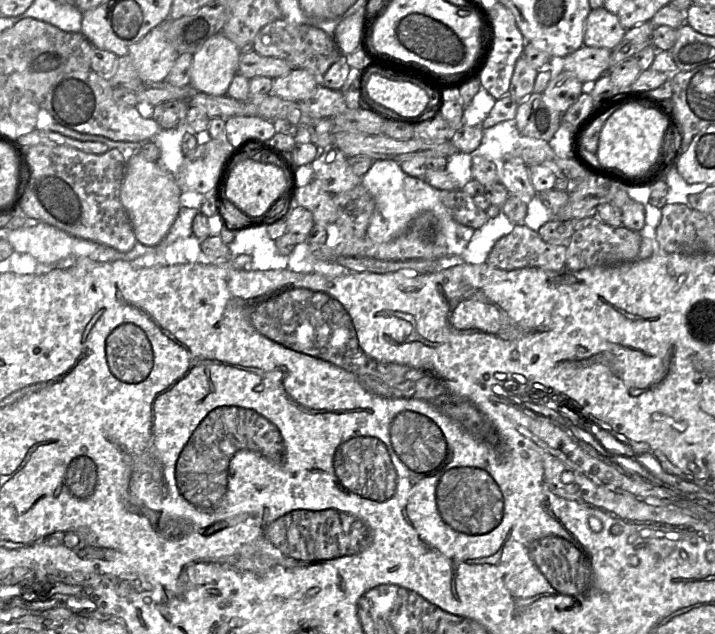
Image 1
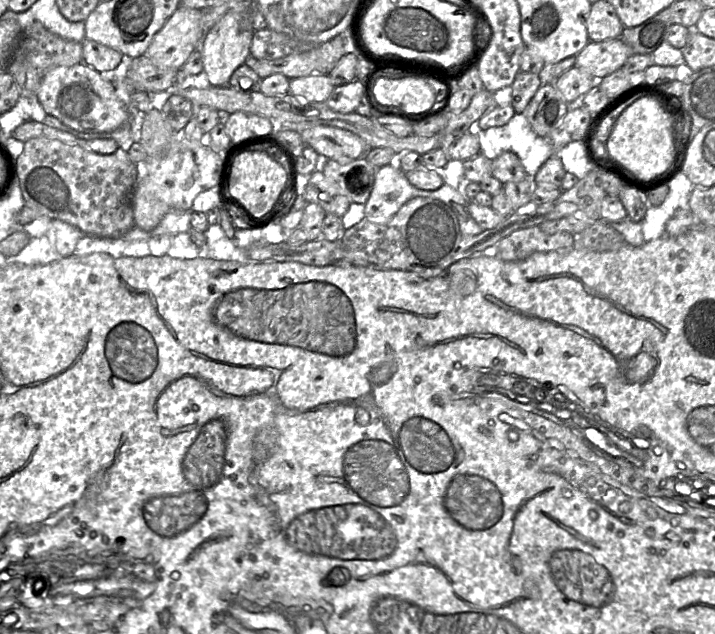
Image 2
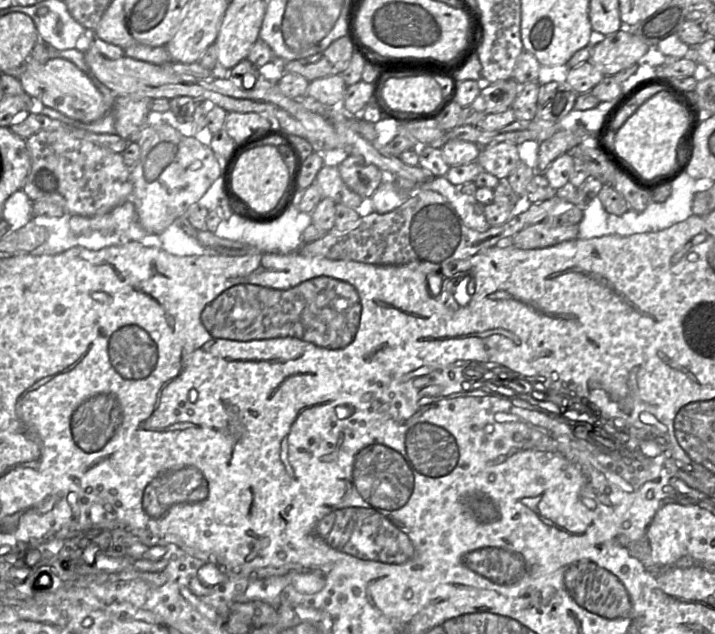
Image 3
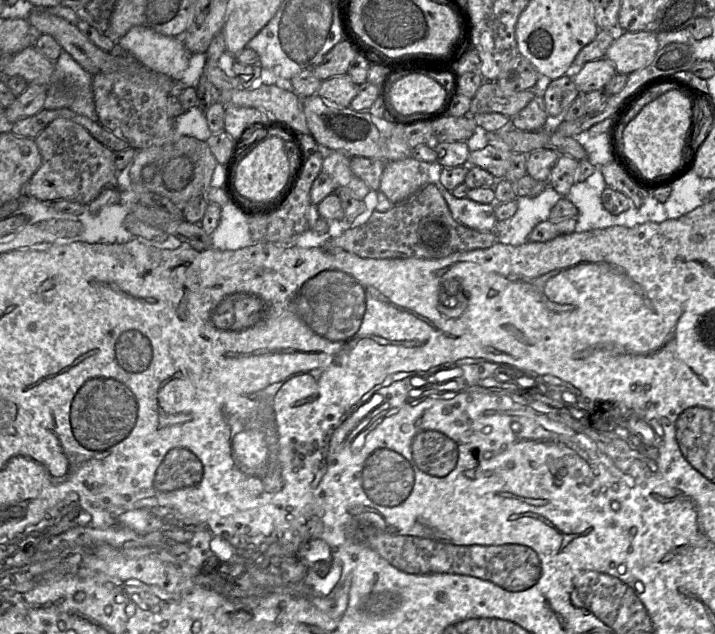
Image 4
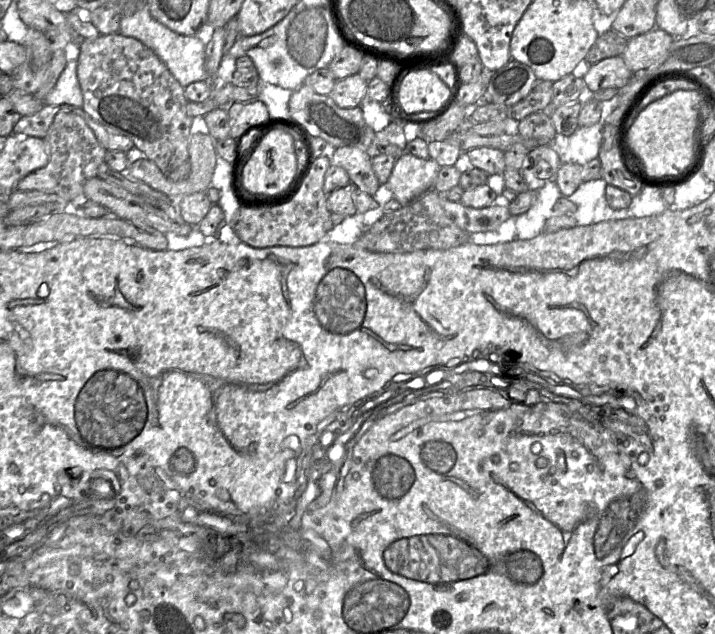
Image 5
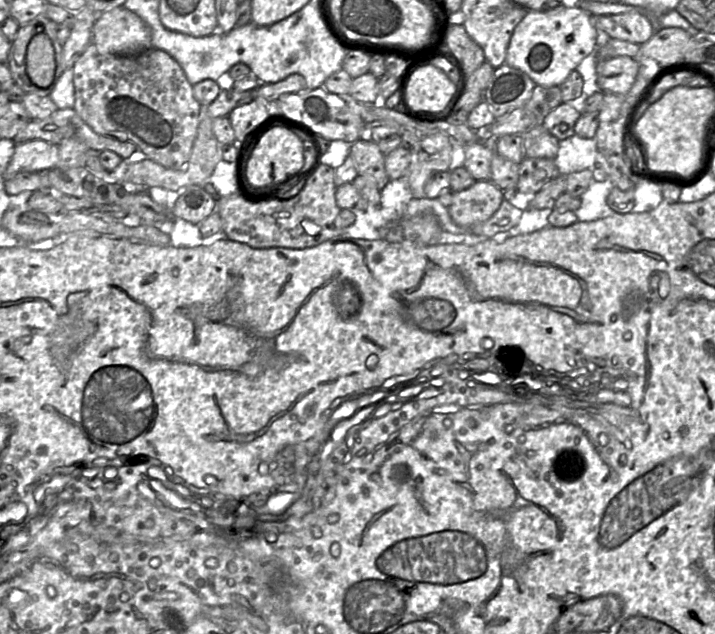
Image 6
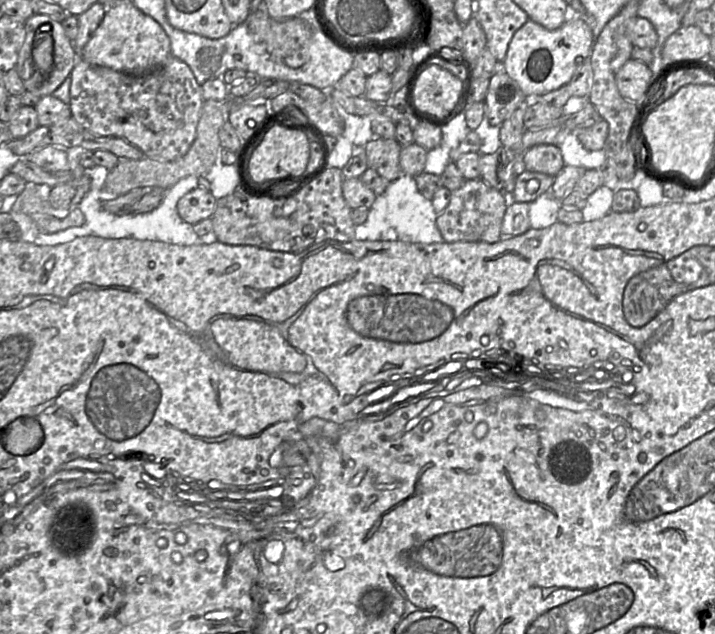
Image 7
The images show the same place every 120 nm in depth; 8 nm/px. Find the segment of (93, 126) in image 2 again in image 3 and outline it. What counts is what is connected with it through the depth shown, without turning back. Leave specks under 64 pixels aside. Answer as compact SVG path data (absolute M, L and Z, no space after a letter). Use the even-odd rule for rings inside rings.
M54 57L46 63L26 63L14 74L19 78L23 90L31 98L37 98L45 106L83 123L95 122L109 113L103 96L91 79L72 62Z

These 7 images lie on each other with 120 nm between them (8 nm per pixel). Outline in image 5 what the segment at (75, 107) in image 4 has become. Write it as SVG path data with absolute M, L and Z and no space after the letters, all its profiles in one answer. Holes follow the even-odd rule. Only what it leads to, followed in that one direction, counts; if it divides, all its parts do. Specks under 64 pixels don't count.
M70 58L56 85L45 98L44 104L72 105L82 108L83 94L77 77L77 60Z

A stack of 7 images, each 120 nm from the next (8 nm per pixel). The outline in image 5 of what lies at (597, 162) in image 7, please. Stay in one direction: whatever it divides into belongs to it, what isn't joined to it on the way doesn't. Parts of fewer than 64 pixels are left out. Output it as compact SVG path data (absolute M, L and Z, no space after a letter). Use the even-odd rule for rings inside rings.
M599 121L589 127L578 126L570 136L556 133L555 138L548 145L558 154L561 163L585 165L598 158L603 122Z

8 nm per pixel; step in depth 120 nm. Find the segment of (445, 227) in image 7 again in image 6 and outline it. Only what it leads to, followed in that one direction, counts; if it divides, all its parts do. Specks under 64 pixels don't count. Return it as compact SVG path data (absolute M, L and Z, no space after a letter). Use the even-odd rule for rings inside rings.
M490 180L475 181L470 187L455 192L448 213L461 227L471 227L488 220L504 200L503 191Z

